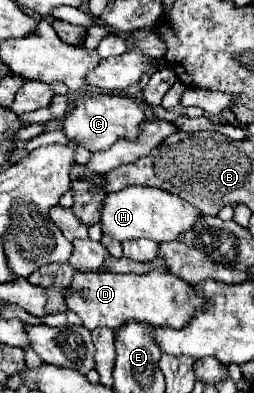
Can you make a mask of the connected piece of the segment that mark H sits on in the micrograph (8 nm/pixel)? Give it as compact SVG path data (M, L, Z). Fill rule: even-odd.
M125 187L117 193L109 193L103 201L101 209L101 223L103 233L117 239L117 241L133 241L133 239L151 239L157 243L165 241L179 241L183 233L187 233L193 225L201 219L199 209L191 203L153 187Z

